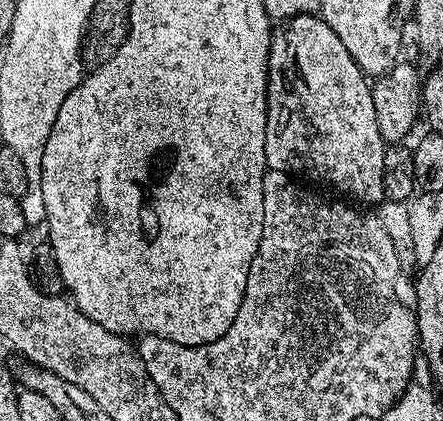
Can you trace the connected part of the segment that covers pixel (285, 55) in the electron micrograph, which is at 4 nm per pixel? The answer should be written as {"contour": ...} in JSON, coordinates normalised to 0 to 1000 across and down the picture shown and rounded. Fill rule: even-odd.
{"contour":[[[666,38],[632,67],[612,88],[603,159],[605,401],[731,428],[743,444],[828,485],[862,477],[869,344],[851,309],[831,183],[727,38]]]}

